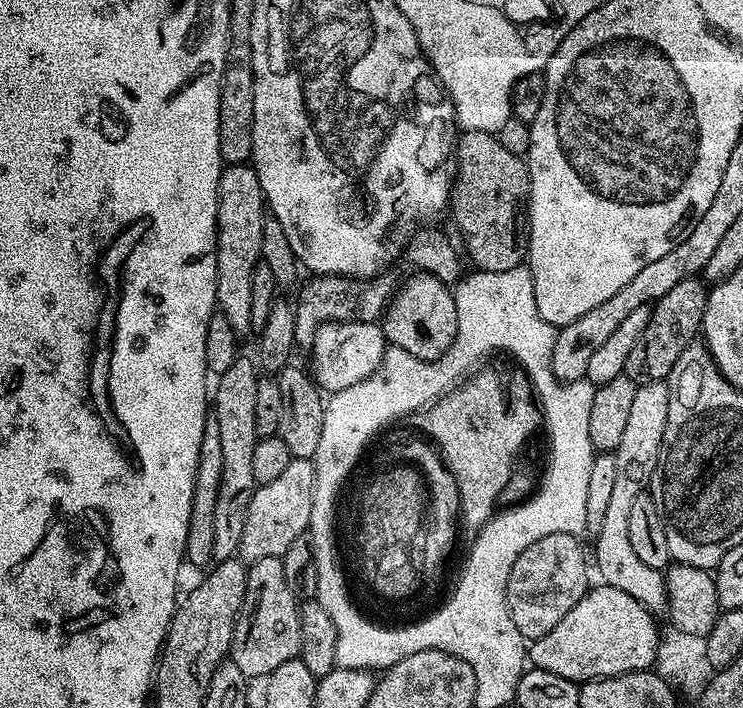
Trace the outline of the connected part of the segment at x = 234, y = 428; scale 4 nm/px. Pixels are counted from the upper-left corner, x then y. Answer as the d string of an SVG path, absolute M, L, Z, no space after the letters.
M238 358L230 370L219 373L214 384L214 414L218 418L218 431L222 438L222 486L218 502L214 502L214 552L213 561L233 559L239 553L242 530L246 526L246 510L250 498L257 490L254 478L255 407L257 405L258 364L255 359Z

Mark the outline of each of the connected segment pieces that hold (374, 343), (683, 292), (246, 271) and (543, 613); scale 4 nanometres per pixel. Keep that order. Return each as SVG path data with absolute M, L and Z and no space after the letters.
M337 320L324 324L316 329L316 336L310 345L312 351L310 375L316 381L317 388L325 393L341 392L370 378L380 369L385 347L384 329L379 323Z
M696 276L678 282L678 286L673 286L667 294L662 294L662 298L652 305L646 330L642 330L637 344L630 350L630 358L626 358L624 375L630 377L636 385L667 380L670 370L674 370L674 362L678 362L678 357L682 355L682 350L686 350L686 346L690 346L701 335L708 294L705 281Z
M251 163L230 164L221 171L218 186L218 222L216 223L216 261L218 262L218 278L216 279L216 302L219 315L226 317L230 326L238 334L247 333L251 329L250 322L250 282L254 278L254 270L261 263L262 226L266 215L264 191L258 182L258 174Z
M546 534L546 538L538 538L534 546L526 546L526 550L518 554L518 562L514 562L506 582L506 602L510 618L525 641L531 642L542 638L542 634L550 634L550 630L554 630L554 626L558 626L558 622L562 622L562 618L566 618L566 614L570 614L588 592L590 556L584 553L580 542L580 536Z

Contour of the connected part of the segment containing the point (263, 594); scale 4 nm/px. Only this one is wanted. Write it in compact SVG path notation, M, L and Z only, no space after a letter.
M258 558L247 565L246 594L236 617L236 635L232 637L230 658L249 678L266 678L282 662L297 659L300 654L300 604L296 595L286 586L283 559Z

